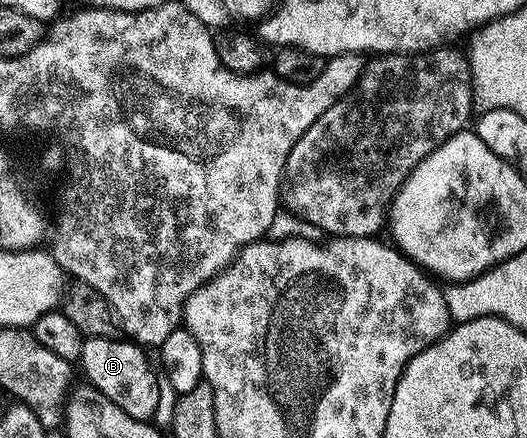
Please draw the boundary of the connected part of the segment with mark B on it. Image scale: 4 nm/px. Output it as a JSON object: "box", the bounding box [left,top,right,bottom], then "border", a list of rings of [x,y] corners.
{"box":[78,338,159,422],"border":[[[88,338],[83,339],[83,351],[78,365],[83,366],[83,374],[96,386],[102,397],[108,398],[121,412],[133,416],[133,420],[151,422],[157,412],[159,403],[159,379],[151,362],[147,359],[148,351],[144,347],[128,340],[118,338]]]}

